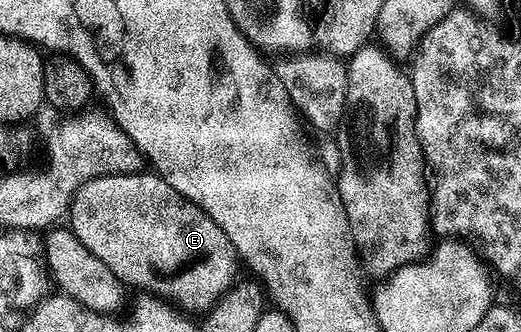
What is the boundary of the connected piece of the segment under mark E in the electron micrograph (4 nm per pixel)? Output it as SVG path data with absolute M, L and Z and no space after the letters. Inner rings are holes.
M152 170L100 176L87 182L73 196L67 224L79 242L83 242L83 246L87 246L87 250L91 250L91 254L95 254L95 258L99 258L99 262L103 262L103 266L107 266L122 284L130 289L145 288L141 290L189 314L204 313L213 308L238 279L239 257L227 234L223 234L220 226L198 204L191 203L175 190L175 186Z

